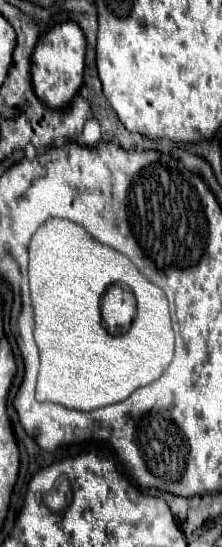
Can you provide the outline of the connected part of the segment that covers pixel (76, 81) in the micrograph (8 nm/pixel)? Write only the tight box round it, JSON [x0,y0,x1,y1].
[32,21,86,109]

